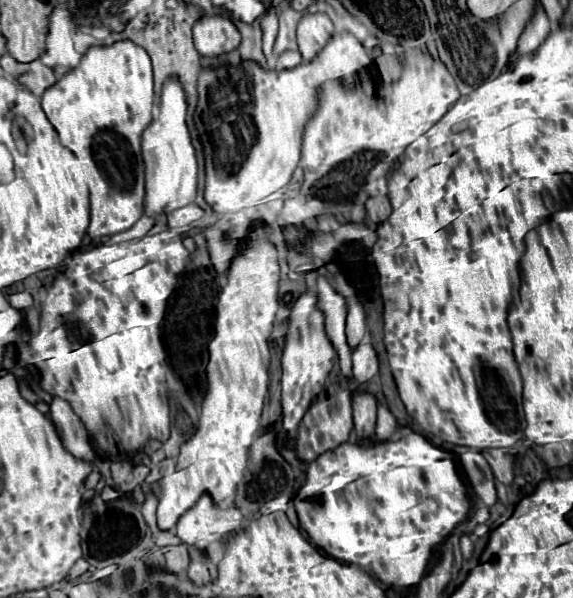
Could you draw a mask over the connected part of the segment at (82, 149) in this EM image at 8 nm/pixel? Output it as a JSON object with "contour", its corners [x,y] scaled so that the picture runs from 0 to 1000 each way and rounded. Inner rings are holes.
{"contour":[[[225,65],[204,69],[197,75],[159,79],[131,115],[113,122],[75,156],[72,172],[82,199],[99,216],[106,239],[145,269],[145,279],[155,293],[152,309],[159,323],[159,373],[152,390],[169,400],[225,383],[250,360],[253,329],[250,263],[243,239],[250,216],[264,206],[267,179],[267,119],[257,85]]]}

